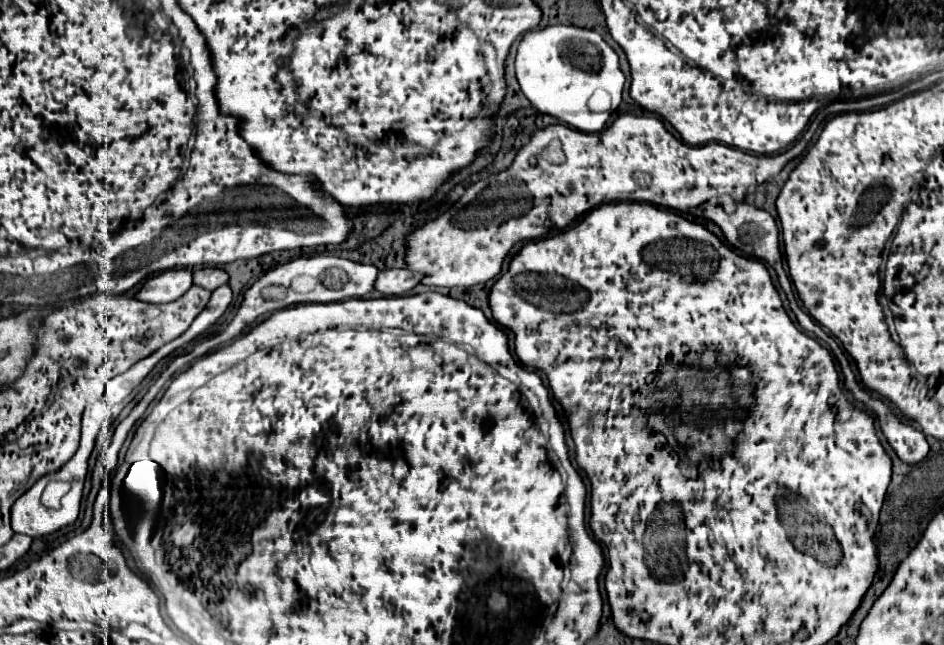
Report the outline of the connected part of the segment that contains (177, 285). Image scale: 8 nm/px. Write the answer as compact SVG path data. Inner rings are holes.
M167 269L157 277L151 277L137 291L137 299L145 303L171 303L179 299L193 285L191 269Z

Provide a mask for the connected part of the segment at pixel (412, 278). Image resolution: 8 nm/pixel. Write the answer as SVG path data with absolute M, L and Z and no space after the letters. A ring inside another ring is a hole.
M387 269L383 271L383 275L379 275L379 283L375 283L375 289L383 295L403 295L415 289L421 279L423 275L411 269Z

